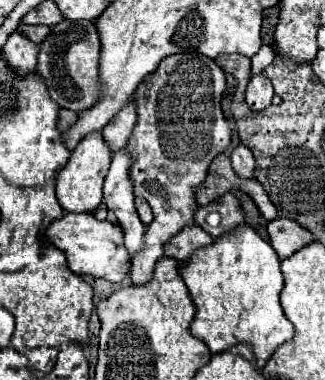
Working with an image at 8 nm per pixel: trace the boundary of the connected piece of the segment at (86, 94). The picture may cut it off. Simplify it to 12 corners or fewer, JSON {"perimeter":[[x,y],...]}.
{"perimeter":[[93,21],[51,27],[37,75],[51,99],[81,113],[99,95]]}

